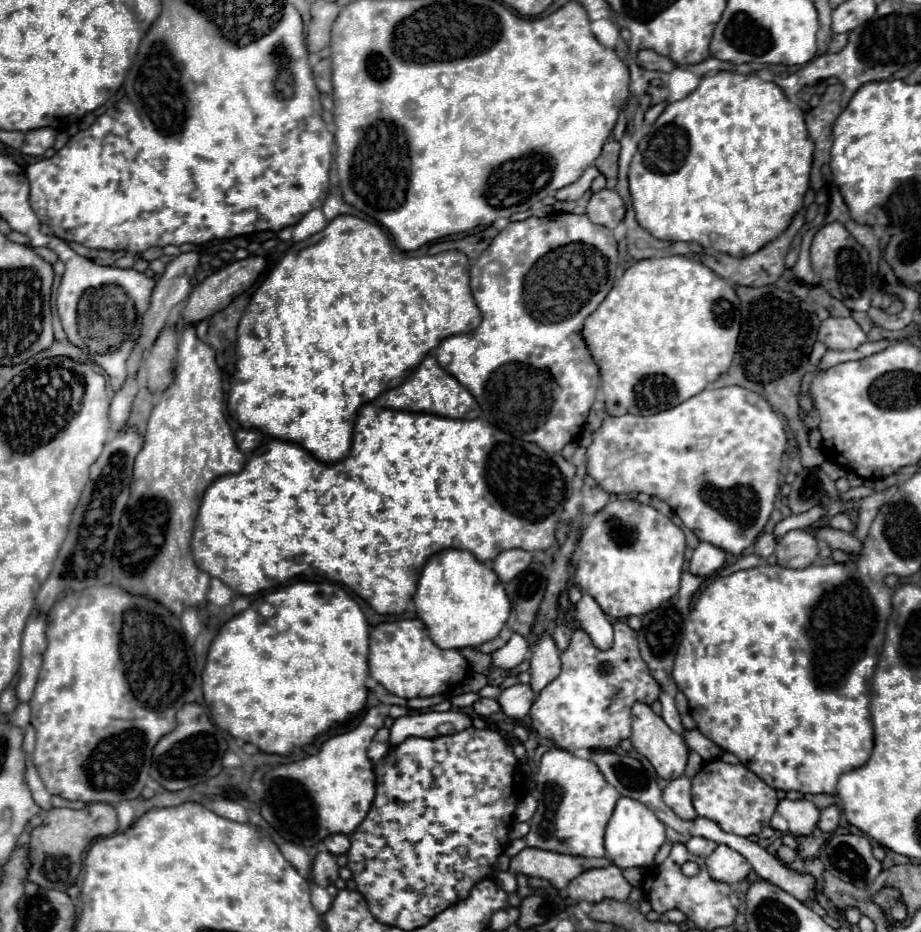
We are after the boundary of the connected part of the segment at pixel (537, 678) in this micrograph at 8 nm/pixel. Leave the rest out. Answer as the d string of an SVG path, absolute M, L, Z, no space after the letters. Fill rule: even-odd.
M545 632L531 644L531 688L535 694L539 694L549 682L553 682L561 672L559 662L559 650Z

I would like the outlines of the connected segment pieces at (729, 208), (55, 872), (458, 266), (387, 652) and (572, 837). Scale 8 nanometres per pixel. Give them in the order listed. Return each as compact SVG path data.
M719 72L715 76L703 76L701 84L697 86L697 90L693 94L689 94L683 100L671 102L665 108L665 112L655 120L653 132L641 140L639 150L633 156L631 170L629 170L629 190L631 190L637 222L639 222L639 226L643 226L649 234L653 234L659 240L695 242L709 252L721 252L721 254L729 254L729 256L749 256L751 252L757 252L759 248L763 248L763 244L769 244L771 240L775 240L775 236L781 236L787 230L787 226L791 224L793 216L801 210L803 196L809 188L813 150L815 150L815 146L807 134L803 110L797 104L789 102L785 98L783 90L775 82L765 82L755 74Z
M87 804L81 810L51 808L41 826L33 828L29 840L29 872L27 880L41 888L55 888L65 892L75 884L81 870L81 854L99 836L111 836L117 830L117 814L111 804Z
M337 216L329 222L329 226L323 230L323 234L315 234L307 238L305 242L295 244L283 260L269 272L269 276L263 280L263 284L253 294L249 306L245 308L239 330L237 330L237 370L235 378L229 390L229 416L237 420L241 428L255 428L271 438L277 440L291 440L293 444L299 444L311 452L317 460L325 464L335 464L347 456L351 450L351 436L357 412L363 404L373 402L379 394L383 394L389 388L397 388L417 366L423 356L427 356L443 338L453 334L467 334L473 332L481 322L481 312L471 296L469 288L469 258L463 252L449 250L435 256L403 256L395 252L389 244L389 238L381 230L381 226L371 224L367 220L361 220L357 216Z
M419 618L383 622L369 634L369 674L395 696L417 698L447 694L467 676L467 670L469 664L459 650L439 650Z
M553 748L541 758L535 784L539 806L529 820L531 830L525 836L527 846L583 858L603 858L605 826L615 810L619 792L605 780L599 768L591 760L581 760L567 750Z

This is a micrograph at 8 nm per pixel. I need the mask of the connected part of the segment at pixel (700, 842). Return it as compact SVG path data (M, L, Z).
M691 838L691 840L687 842L687 850L689 850L691 854L703 856L703 858L707 858L715 848L717 848L717 844L711 842L711 840L707 840L707 838Z

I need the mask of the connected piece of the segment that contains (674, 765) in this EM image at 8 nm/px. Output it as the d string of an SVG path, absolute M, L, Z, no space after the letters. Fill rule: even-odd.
M637 702L633 706L633 734L631 734L631 744L633 748L645 756L655 772L665 778L665 780L675 780L679 776L683 776L685 772L685 764L687 764L687 758L689 758L689 748L685 746L683 738L679 734L675 734L665 722L661 716L657 716L647 704L641 704Z

